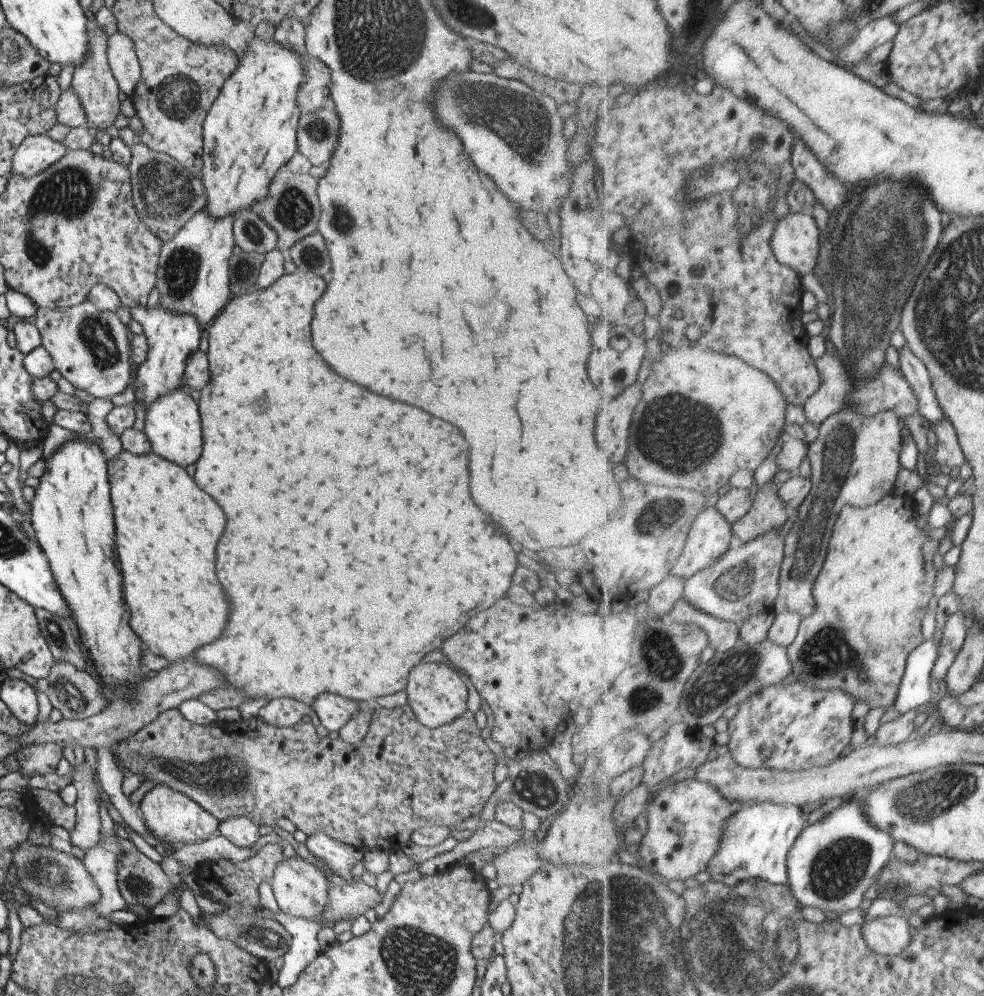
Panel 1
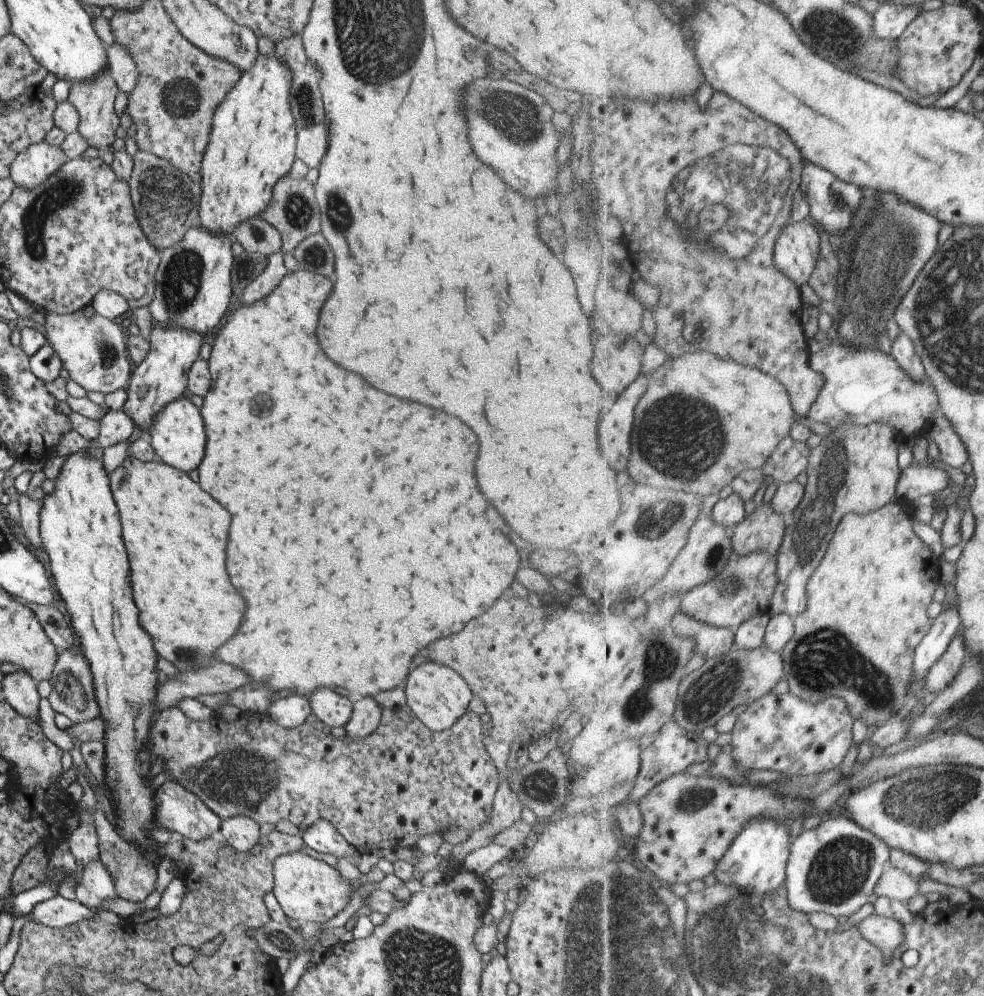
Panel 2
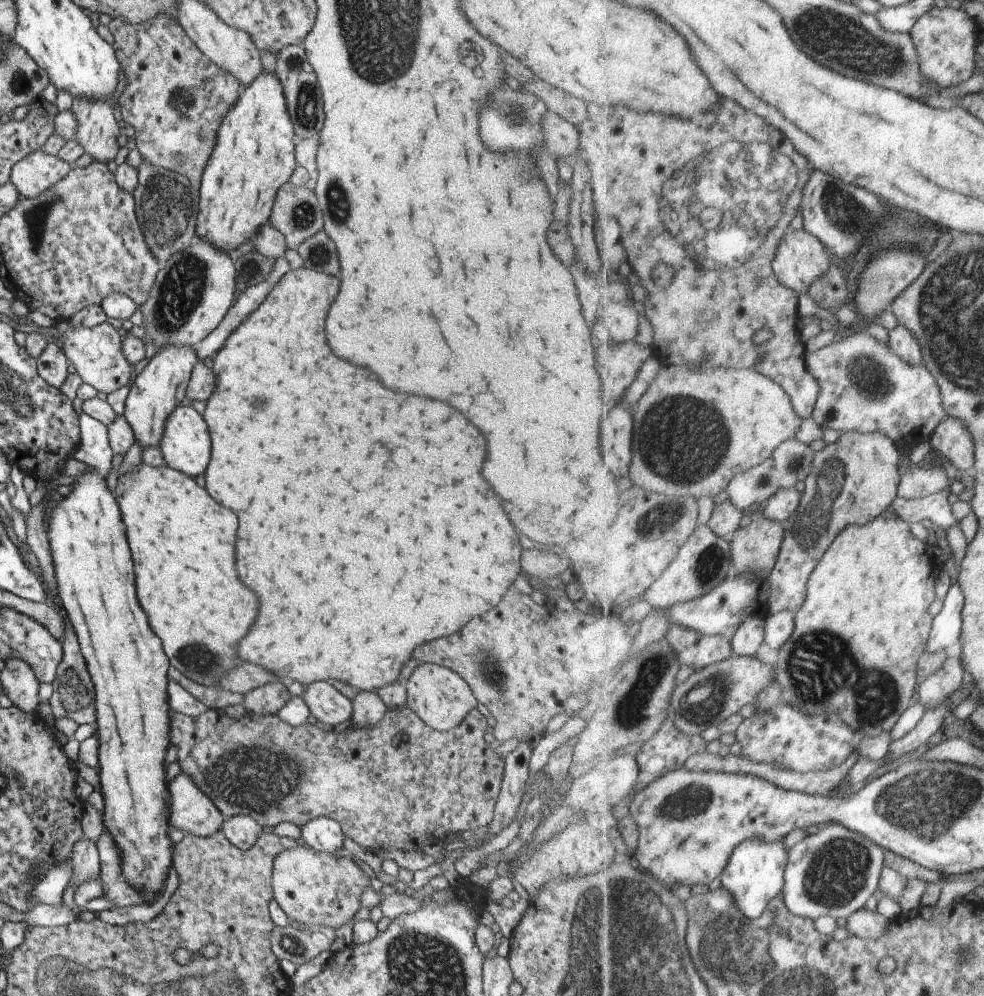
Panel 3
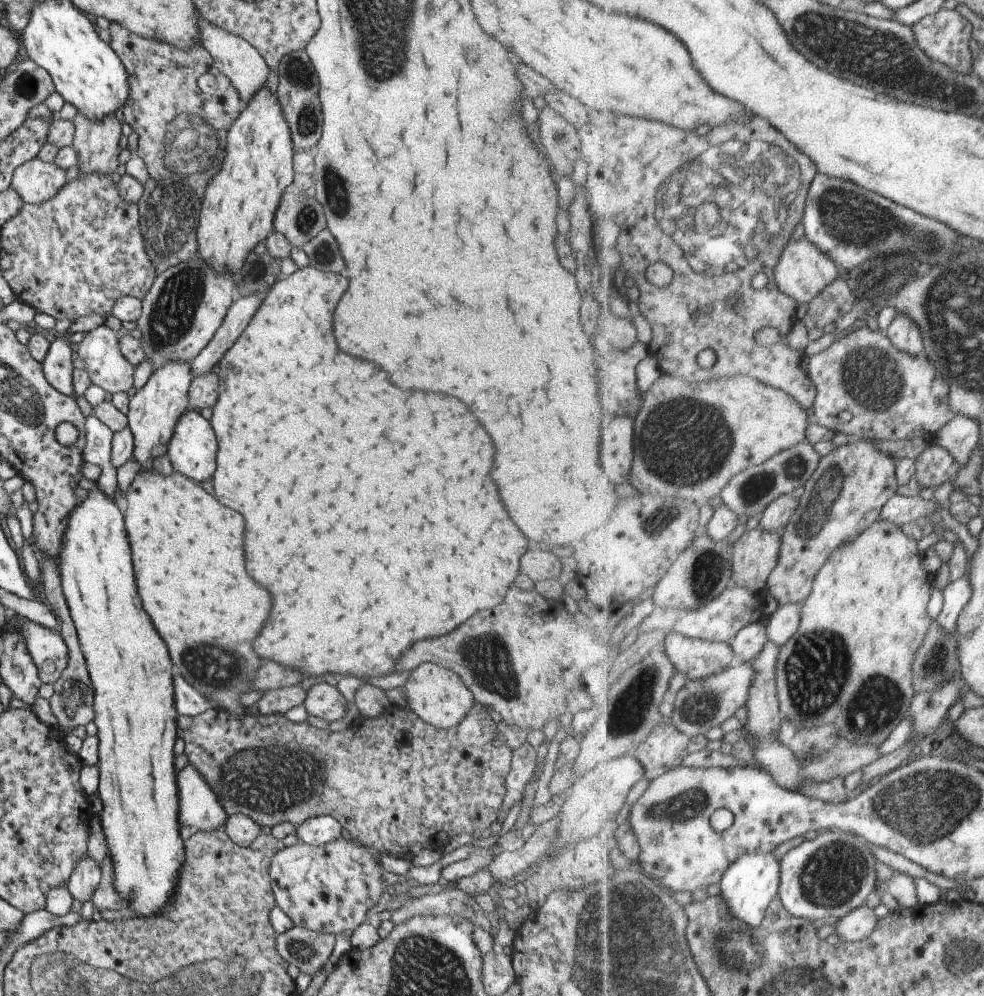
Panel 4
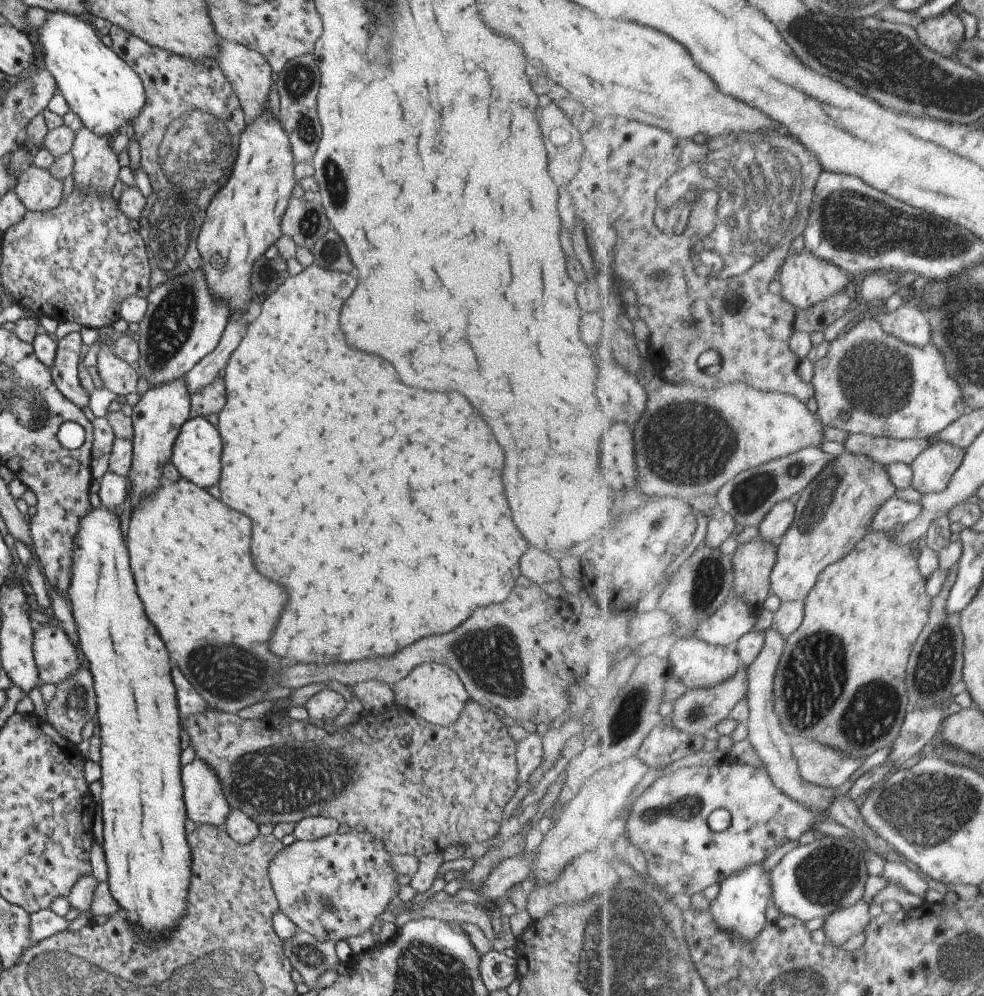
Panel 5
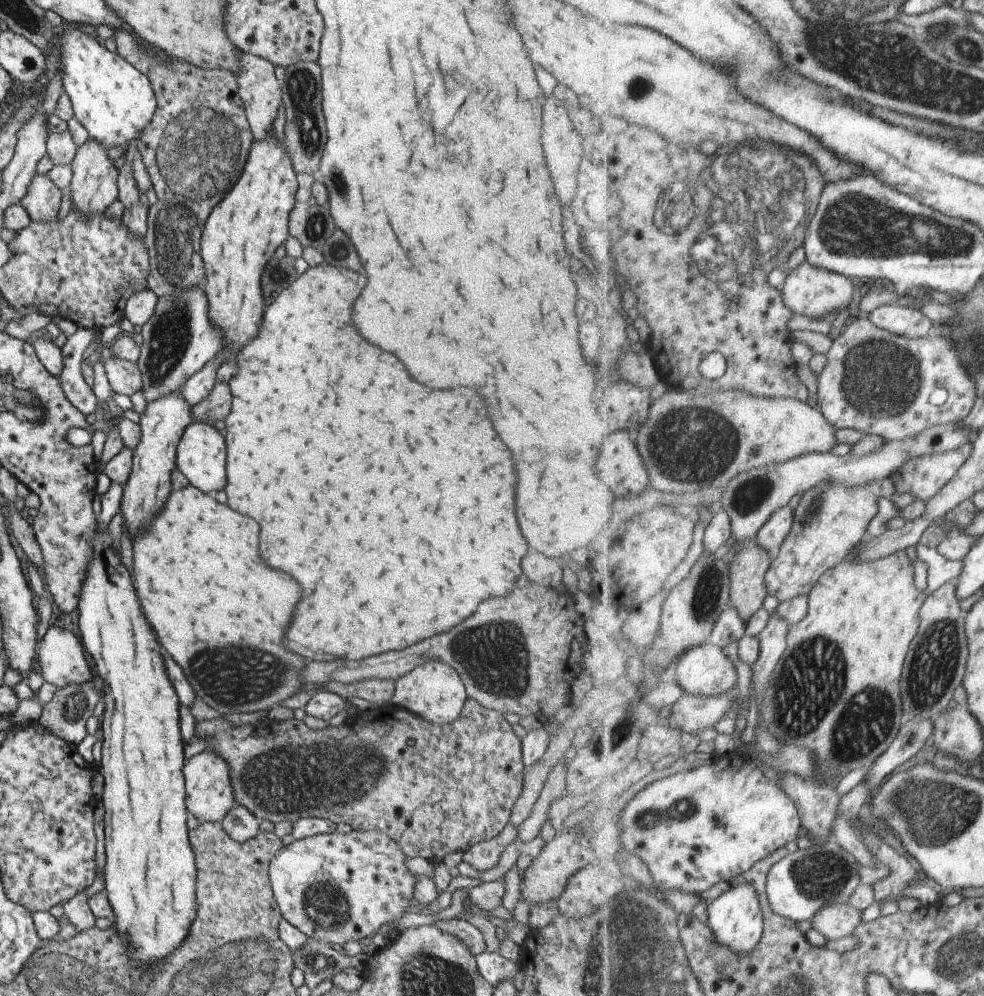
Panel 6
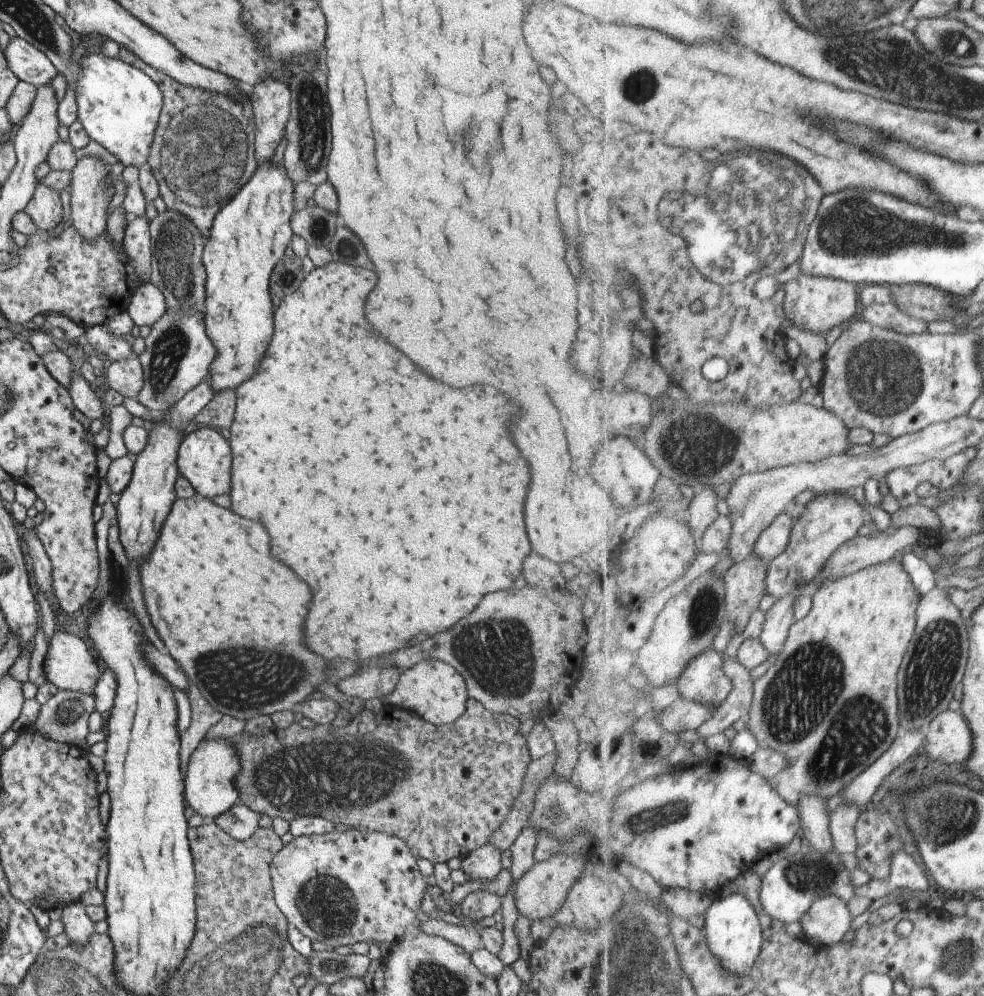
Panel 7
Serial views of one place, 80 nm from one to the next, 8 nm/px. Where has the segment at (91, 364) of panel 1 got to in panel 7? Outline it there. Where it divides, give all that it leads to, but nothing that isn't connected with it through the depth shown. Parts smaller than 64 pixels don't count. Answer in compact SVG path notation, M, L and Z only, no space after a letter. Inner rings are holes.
M138 356L112 361L105 372L106 386L123 397L135 399L143 386L143 373Z

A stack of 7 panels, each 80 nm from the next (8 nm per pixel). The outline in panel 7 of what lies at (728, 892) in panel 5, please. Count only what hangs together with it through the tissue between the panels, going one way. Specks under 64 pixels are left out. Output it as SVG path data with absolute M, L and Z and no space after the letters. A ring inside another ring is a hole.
M731 895L729 898L719 900L715 898L713 904L707 910L705 917L706 937L711 952L720 960L720 965L739 977L745 977L753 970L758 962L762 946L764 945L764 933L759 914L756 908L743 895Z

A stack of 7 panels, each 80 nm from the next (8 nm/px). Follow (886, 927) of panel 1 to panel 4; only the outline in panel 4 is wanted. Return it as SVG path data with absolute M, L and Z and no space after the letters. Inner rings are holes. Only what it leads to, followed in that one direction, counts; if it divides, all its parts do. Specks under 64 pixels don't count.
M866 903L859 908L854 908L836 922L833 927L833 933L836 934L834 941L854 943L869 938L879 919Z

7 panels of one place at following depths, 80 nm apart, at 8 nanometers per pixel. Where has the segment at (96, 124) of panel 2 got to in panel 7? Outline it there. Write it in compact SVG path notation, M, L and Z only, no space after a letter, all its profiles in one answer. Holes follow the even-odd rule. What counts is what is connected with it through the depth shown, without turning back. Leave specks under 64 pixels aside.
M85 157L76 161L76 165L70 172L70 221L75 232L85 241L93 241L97 237L106 234L105 221L107 214L107 204L113 195L113 184L107 176L108 166L99 159ZM106 182L110 184L107 185Z

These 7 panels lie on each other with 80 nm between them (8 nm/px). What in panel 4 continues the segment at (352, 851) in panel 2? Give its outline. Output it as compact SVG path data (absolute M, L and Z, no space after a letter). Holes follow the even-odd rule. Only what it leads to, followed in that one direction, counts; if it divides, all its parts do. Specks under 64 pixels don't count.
M321 815L308 818L295 827L295 835L299 841L311 846L321 846L341 834L342 826L332 816Z

